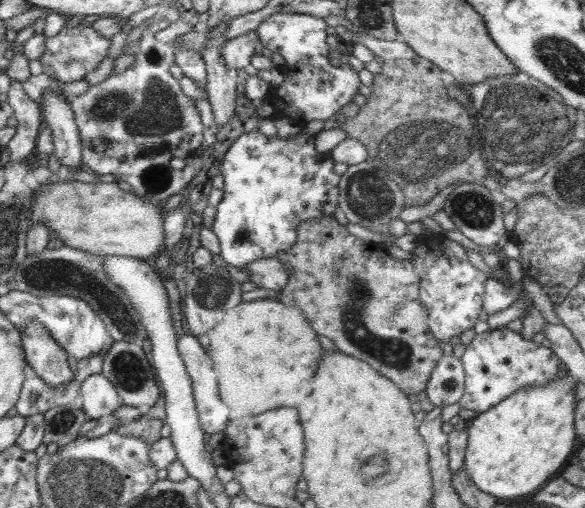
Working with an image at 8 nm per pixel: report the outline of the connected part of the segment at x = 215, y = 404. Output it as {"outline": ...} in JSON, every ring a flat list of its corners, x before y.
{"outline":[[185,334,178,338,177,349,179,350,179,355,183,357,186,371,192,380,201,430,204,430,204,434,215,434,225,430,229,421,230,410,219,396,217,372,214,369,213,359,208,356,203,344,204,341,198,339,195,335]]}

